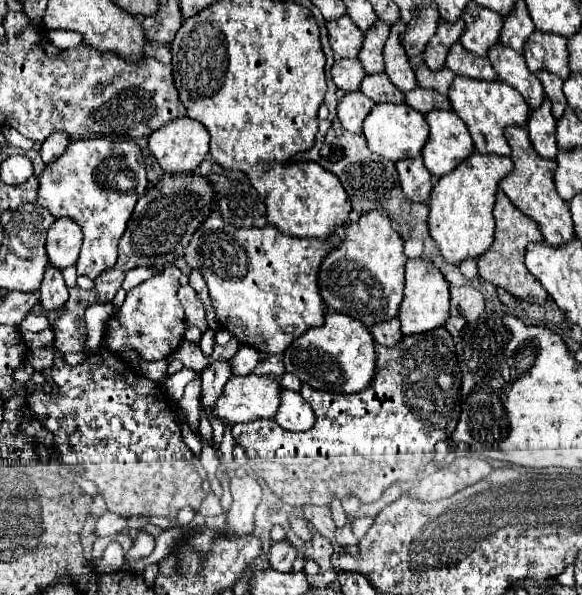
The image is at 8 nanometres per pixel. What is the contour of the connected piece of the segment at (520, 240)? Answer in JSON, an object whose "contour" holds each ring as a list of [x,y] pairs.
{"contour":[[[497,191],[497,195],[495,195],[493,217],[495,217],[495,239],[493,239],[493,245],[483,255],[477,257],[479,275],[485,281],[493,283],[495,287],[503,287],[505,291],[509,291],[517,299],[543,305],[547,301],[547,293],[543,291],[539,281],[533,279],[533,275],[527,271],[525,261],[523,261],[525,247],[529,243],[543,241],[543,235],[541,235],[537,223],[533,219],[527,219],[527,215],[523,215],[519,209],[515,209],[515,205],[501,191]]]}

